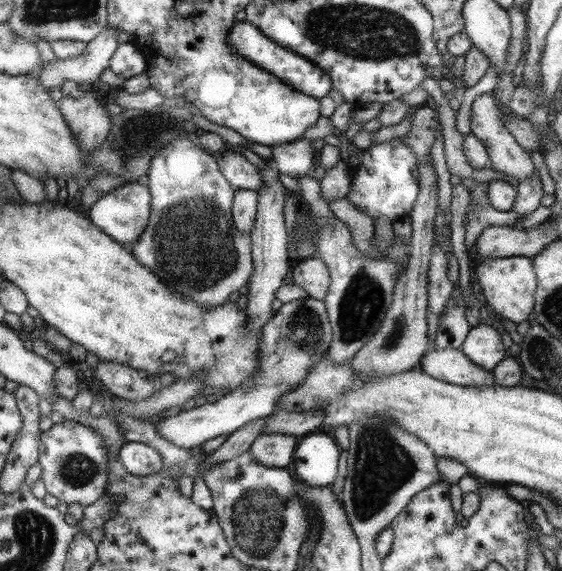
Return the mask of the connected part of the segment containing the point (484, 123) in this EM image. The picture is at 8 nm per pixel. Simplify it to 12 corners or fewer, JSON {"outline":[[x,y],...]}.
{"outline":[[491,93],[471,103],[470,133],[489,167],[518,182],[537,171]]}

